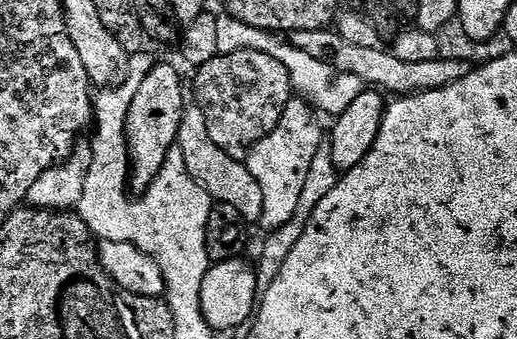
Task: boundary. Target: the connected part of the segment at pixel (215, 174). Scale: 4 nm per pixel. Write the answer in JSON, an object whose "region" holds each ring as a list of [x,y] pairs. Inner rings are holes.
{"region":[[[197,104],[187,105],[184,116],[180,120],[176,145],[180,148],[180,152],[184,152],[184,162],[190,175],[204,187],[215,203],[232,205],[247,223],[261,223],[264,212],[264,192],[260,190],[260,184],[256,184],[256,176],[252,176],[252,172],[241,157],[220,148],[220,144],[212,140],[212,136],[208,134],[208,120]]]}

